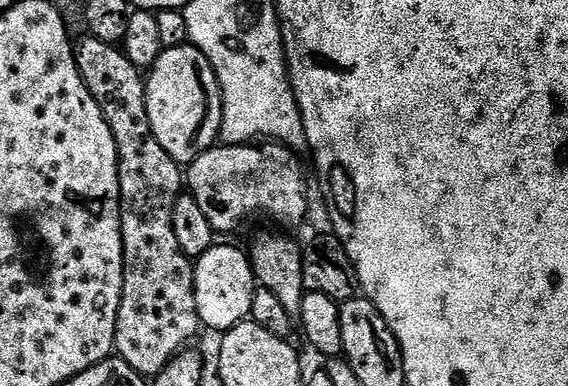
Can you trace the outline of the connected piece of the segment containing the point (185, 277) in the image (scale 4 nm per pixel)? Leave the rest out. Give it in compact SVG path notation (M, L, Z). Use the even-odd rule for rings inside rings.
M89 34L83 37L83 40L73 41L76 66L92 98L102 108L118 147L126 271L116 318L114 350L118 354L177 354L189 345L186 343L200 329L194 293L194 266L191 257L180 250L180 242L176 242L176 230L172 226L174 204L184 188L184 172L152 134L143 73L135 64L128 62L121 47Z

